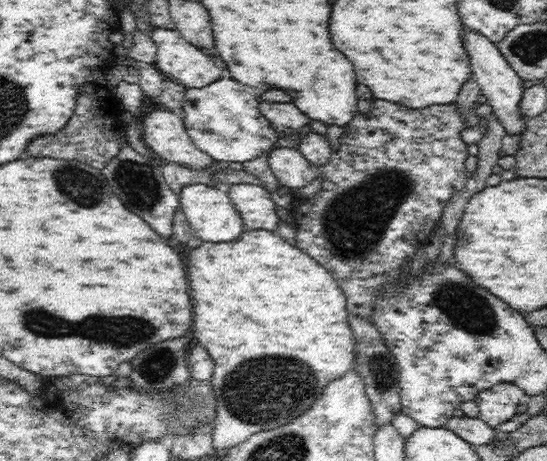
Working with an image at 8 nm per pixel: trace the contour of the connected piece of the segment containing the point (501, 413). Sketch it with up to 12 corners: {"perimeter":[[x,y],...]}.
{"perimeter":[[500,383],[476,396],[491,427],[510,420],[526,394]]}

